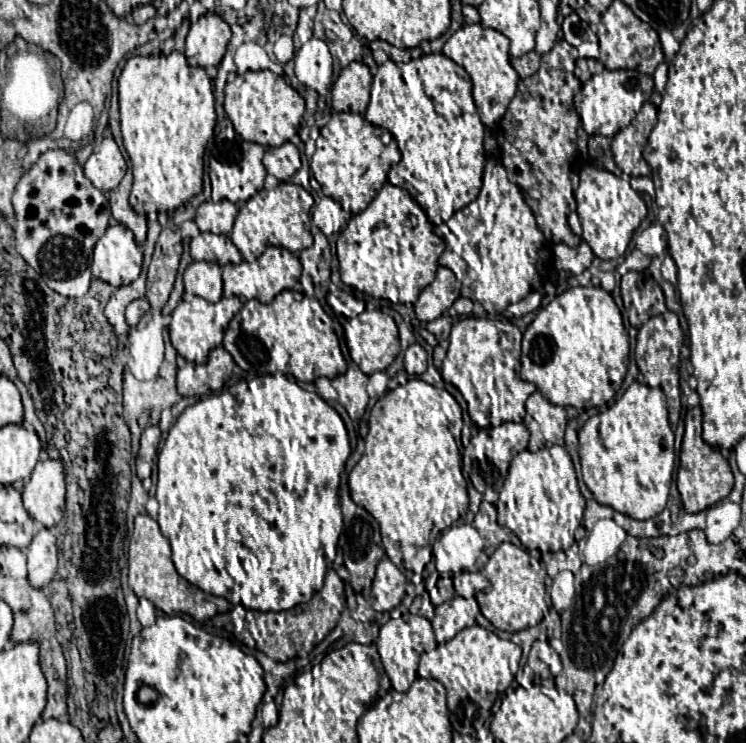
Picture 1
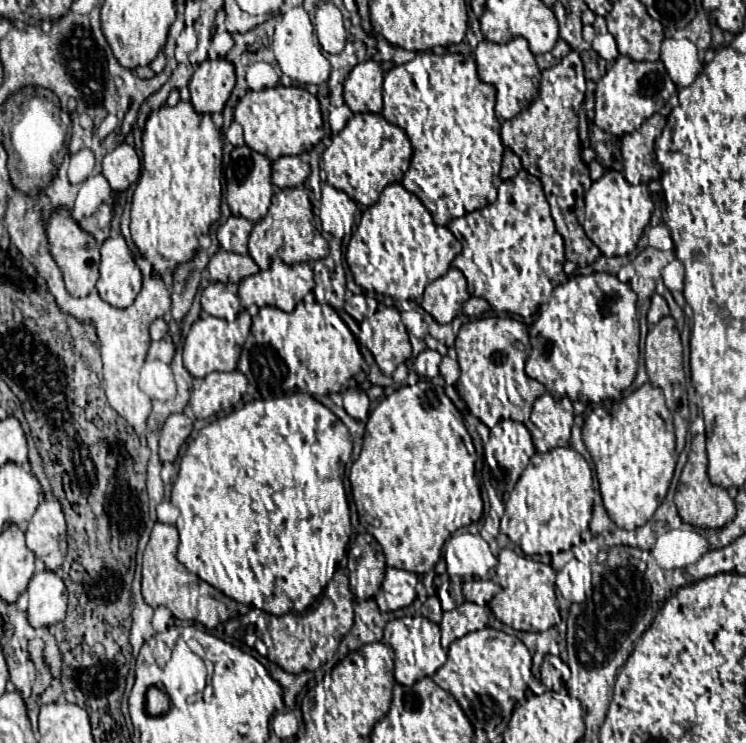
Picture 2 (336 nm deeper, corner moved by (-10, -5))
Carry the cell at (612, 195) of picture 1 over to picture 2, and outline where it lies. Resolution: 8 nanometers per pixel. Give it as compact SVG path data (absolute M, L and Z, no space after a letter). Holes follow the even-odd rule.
M606 170L604 176L590 186L584 200L586 200L584 230L588 238L602 250L604 256L630 254L636 248L646 224L650 222L654 208L647 185L630 184L620 172Z

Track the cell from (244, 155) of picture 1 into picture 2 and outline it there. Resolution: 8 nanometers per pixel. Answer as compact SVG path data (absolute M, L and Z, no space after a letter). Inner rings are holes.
M248 146L234 148L232 162L228 164L224 176L226 176L226 202L234 216L244 216L250 222L258 222L266 216L270 198L274 194L272 190L272 178L270 178L272 164L264 154L258 154L250 150Z

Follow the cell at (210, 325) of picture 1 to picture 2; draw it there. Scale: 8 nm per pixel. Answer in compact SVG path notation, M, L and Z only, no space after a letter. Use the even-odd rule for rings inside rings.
M244 310L232 322L226 322L222 318L204 316L198 322L192 324L190 334L186 336L184 344L184 366L194 378L204 378L210 372L232 372L236 370L238 358L246 338L250 334L252 317Z

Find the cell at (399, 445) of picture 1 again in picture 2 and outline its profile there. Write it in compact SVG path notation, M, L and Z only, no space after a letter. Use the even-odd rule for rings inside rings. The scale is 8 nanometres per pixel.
M420 380L416 386L402 386L386 396L370 412L364 436L362 452L349 472L360 524L380 542L386 566L414 574L432 572L440 560L440 550L446 538L458 528L478 522L483 514L480 486L475 476L477 454L462 414L446 396L444 388L434 388L432 382Z

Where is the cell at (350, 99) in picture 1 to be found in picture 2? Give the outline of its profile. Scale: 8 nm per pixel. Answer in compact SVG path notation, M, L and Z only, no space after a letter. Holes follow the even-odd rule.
M376 60L360 62L352 68L344 82L344 100L354 114L382 110L382 78L384 70Z

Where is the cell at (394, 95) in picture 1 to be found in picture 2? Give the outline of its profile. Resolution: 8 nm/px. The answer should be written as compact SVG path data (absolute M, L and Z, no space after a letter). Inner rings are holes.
M418 54L406 66L396 65L389 70L382 90L382 116L410 136L414 150L402 186L422 200L438 226L446 226L450 220L496 200L504 152L500 122L494 114L496 90L478 78L472 54Z

